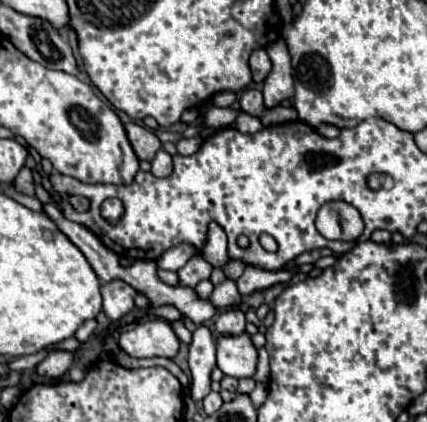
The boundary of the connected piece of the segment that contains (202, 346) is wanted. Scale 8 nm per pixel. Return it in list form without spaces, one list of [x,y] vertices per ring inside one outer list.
[[[199,325],[193,331],[189,343],[189,369],[191,369],[191,397],[201,401],[211,391],[211,369],[215,367],[215,337],[205,327]]]

